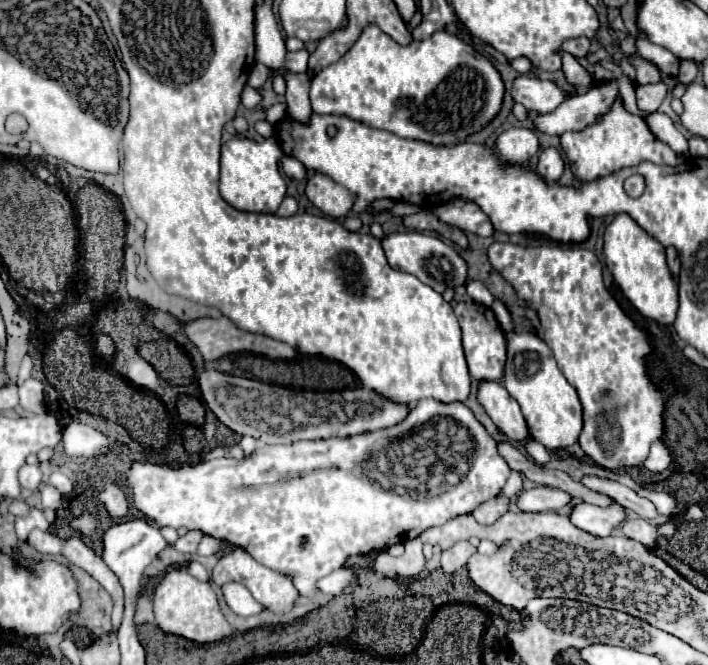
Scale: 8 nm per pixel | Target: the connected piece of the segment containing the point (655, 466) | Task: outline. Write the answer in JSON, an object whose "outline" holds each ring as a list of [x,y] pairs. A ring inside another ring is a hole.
{"outline":[[[657,443],[657,445],[651,447],[651,453],[643,461],[643,467],[647,467],[653,473],[661,473],[661,471],[665,471],[671,465],[671,461],[673,461],[673,457],[671,457],[669,447],[663,445],[663,443]]]}

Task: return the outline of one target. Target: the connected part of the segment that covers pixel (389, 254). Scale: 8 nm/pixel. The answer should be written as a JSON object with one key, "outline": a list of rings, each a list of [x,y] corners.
{"outline":[[[405,231],[405,233],[391,233],[381,239],[381,247],[385,251],[387,263],[397,269],[415,275],[425,285],[433,287],[435,291],[443,293],[447,287],[459,287],[467,281],[467,263],[457,255],[457,251],[445,245],[441,239],[423,235],[419,231]]]}

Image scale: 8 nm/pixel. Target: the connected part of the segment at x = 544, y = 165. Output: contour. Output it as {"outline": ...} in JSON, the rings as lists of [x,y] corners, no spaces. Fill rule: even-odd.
{"outline":[[[555,147],[543,149],[539,153],[539,161],[537,161],[535,173],[547,183],[555,183],[563,173],[563,159],[561,159],[559,149],[555,149]]]}

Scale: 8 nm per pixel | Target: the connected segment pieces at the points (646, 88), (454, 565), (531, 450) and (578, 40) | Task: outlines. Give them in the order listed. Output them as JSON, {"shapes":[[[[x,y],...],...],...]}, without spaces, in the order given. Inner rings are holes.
{"shapes":[[[[659,81],[653,85],[637,85],[637,105],[643,111],[657,111],[661,101],[665,99],[665,95],[669,93],[669,85],[667,81]]],[[[463,543],[463,545],[457,545],[457,547],[449,549],[449,551],[443,551],[443,555],[441,555],[441,569],[445,573],[453,573],[459,567],[463,567],[467,555],[473,555],[473,553],[475,553],[475,547],[471,543]]],[[[527,439],[527,441],[523,443],[523,451],[525,451],[529,457],[533,457],[533,461],[539,463],[539,465],[551,461],[551,453],[549,453],[541,443],[537,443],[537,441]]],[[[575,37],[575,39],[567,39],[561,45],[561,51],[571,53],[573,57],[585,57],[589,51],[589,39],[587,37]]]]}

